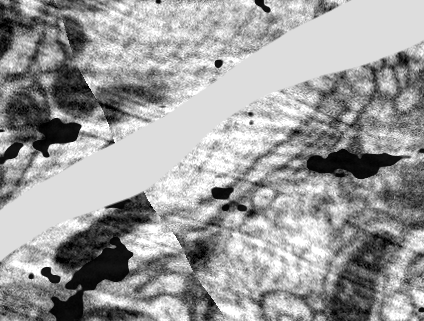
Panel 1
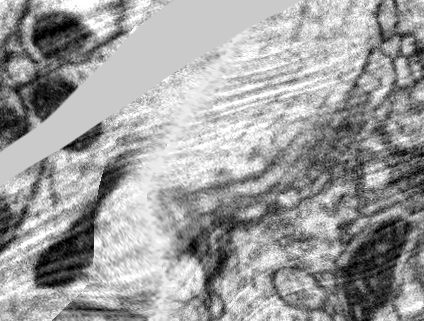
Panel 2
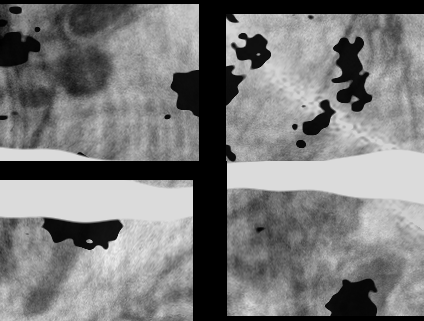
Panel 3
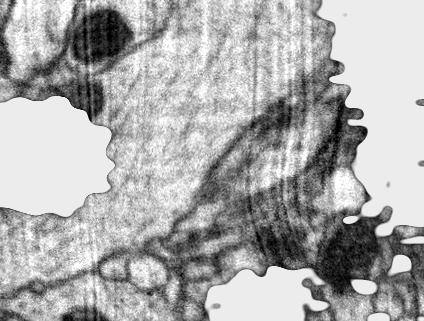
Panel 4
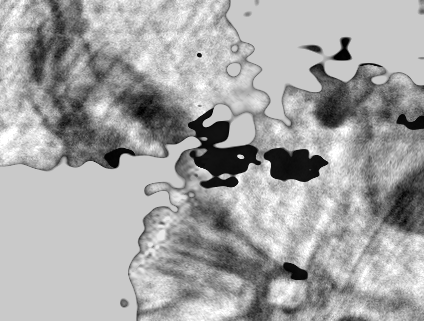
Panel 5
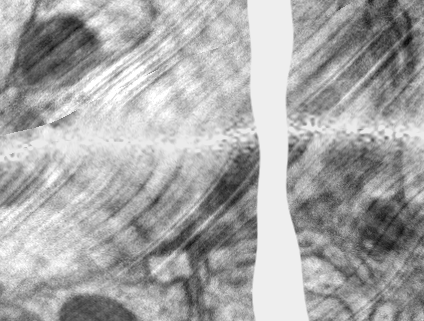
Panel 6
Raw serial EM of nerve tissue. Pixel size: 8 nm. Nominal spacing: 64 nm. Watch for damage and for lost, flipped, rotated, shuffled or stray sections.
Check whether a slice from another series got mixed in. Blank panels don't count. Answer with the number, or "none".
none

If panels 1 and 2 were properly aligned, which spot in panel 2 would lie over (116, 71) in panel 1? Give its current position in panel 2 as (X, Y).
(148, 121)

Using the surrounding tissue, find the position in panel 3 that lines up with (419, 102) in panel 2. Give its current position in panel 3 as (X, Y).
(394, 78)

